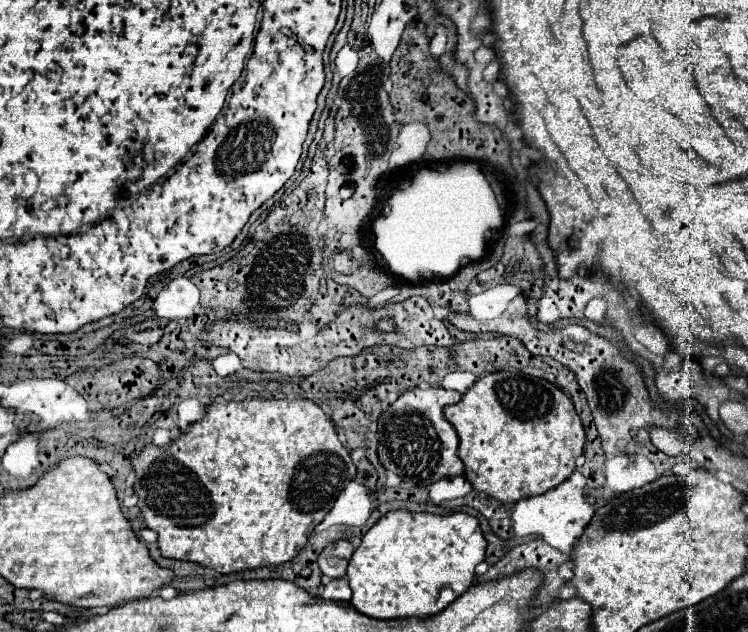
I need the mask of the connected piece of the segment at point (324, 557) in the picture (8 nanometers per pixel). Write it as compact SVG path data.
M338 540L326 546L318 556L318 566L324 576L328 578L342 578L346 574L346 566L350 562L354 548L348 540Z

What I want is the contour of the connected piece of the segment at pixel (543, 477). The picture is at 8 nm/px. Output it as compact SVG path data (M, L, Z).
M498 370L480 376L458 404L444 408L444 416L454 426L460 440L458 456L464 462L464 478L476 492L484 492L486 496L508 504L544 494L562 484L576 470L576 458L582 454L586 440L570 396L548 380L524 372Z

